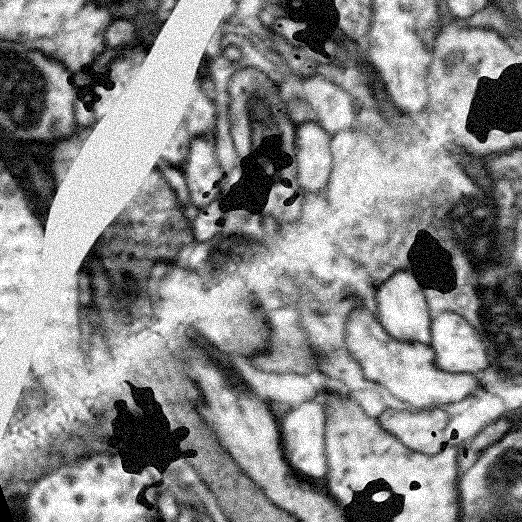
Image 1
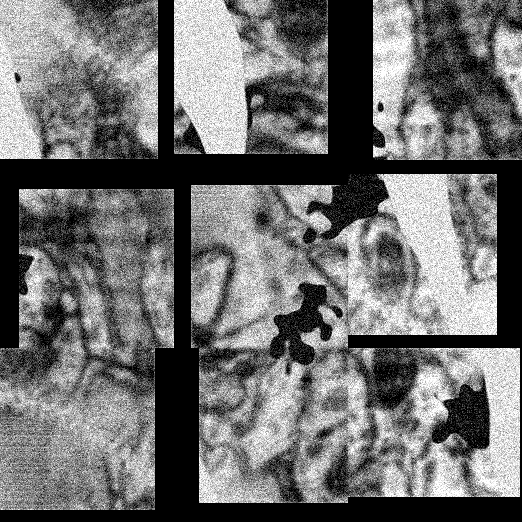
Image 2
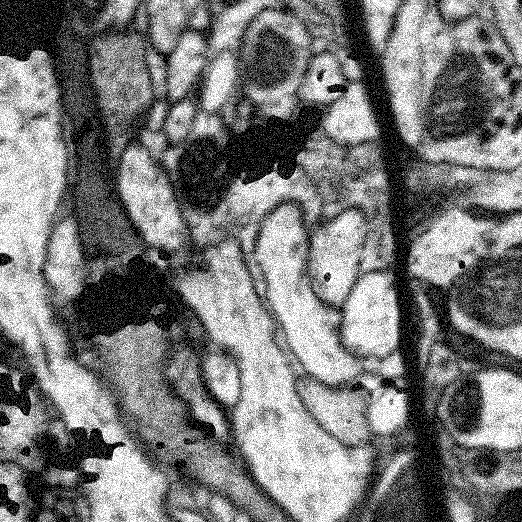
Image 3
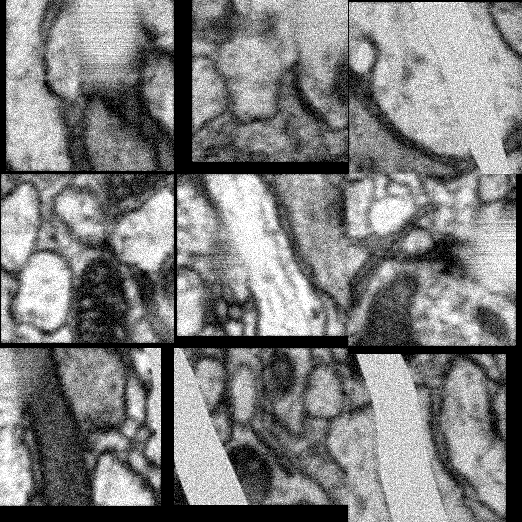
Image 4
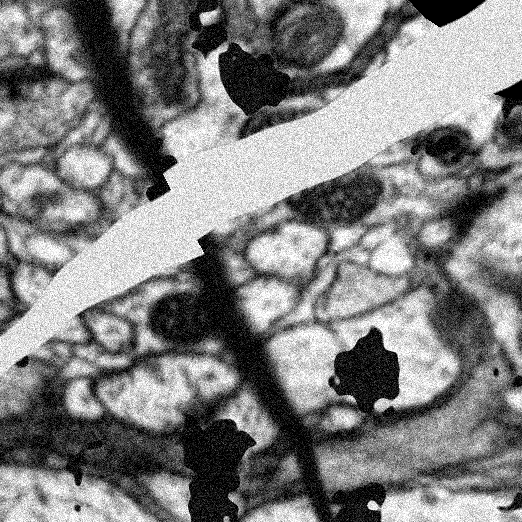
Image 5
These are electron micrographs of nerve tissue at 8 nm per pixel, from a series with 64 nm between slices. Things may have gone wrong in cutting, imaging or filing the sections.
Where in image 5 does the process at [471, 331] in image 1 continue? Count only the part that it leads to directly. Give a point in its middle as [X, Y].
[289, 247]

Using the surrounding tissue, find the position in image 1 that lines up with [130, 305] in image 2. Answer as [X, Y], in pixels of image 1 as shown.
[237, 484]

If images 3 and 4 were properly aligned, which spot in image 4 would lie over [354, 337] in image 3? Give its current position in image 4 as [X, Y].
[31, 309]

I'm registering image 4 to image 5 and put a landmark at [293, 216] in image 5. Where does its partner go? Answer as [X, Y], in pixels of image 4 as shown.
[75, 282]

